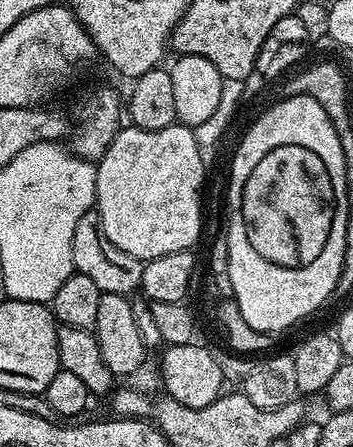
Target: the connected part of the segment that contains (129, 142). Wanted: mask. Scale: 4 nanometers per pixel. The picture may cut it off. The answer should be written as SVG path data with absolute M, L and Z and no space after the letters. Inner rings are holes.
M182 124L166 127L163 133L139 130L135 127L121 128L110 143L106 155L95 162L96 204L95 212L100 215L100 226L114 243L122 247L126 255L134 255L145 262L158 255L170 255L170 251L192 249L200 237L200 192L204 189L204 161L200 158L202 146L195 132Z

